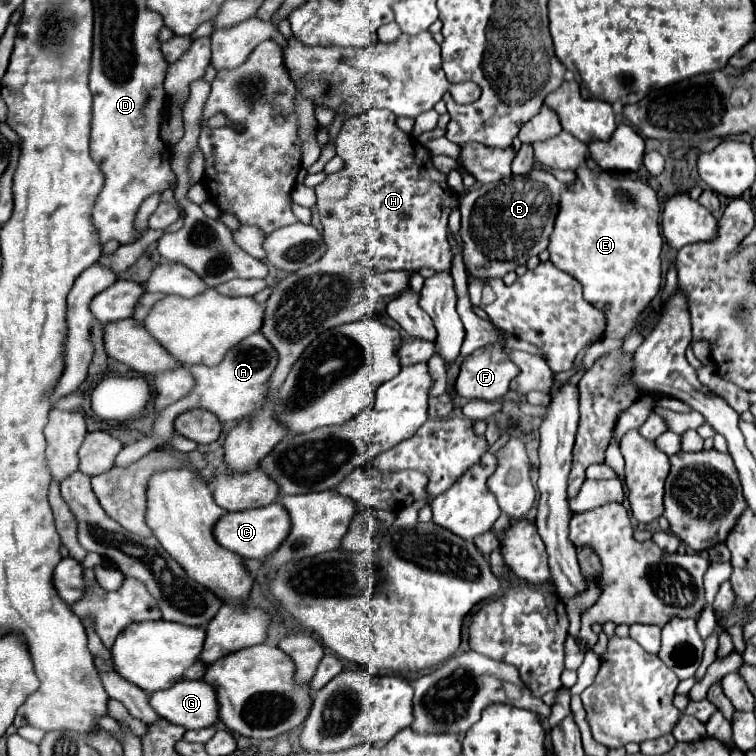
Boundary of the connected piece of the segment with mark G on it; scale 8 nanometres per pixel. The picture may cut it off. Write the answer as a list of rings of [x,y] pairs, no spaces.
[[[181,680],[167,690],[157,690],[149,696],[149,704],[161,718],[186,730],[213,726],[219,720],[215,690],[203,680]]]

